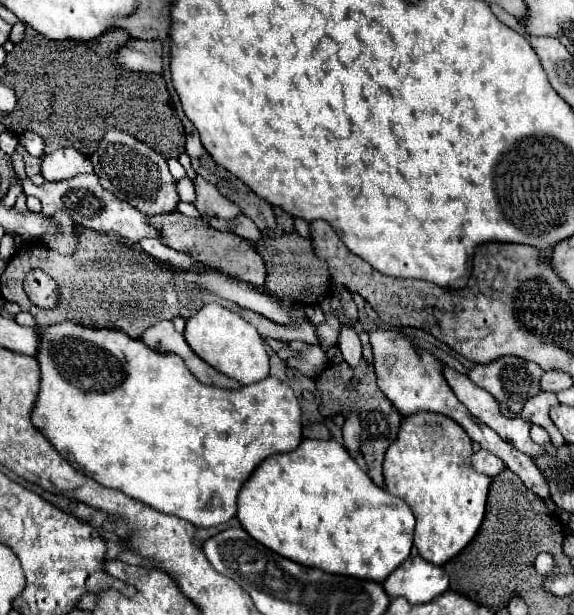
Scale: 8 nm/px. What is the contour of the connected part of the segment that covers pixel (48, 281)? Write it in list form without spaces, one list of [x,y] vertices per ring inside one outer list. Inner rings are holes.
[[[31,271],[27,275],[25,291],[27,291],[29,299],[37,307],[49,309],[49,307],[57,305],[57,287],[55,287],[55,281],[49,275],[45,275],[43,271]]]

